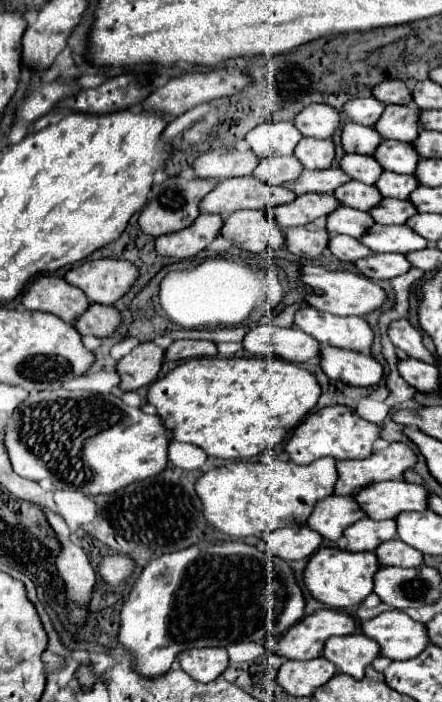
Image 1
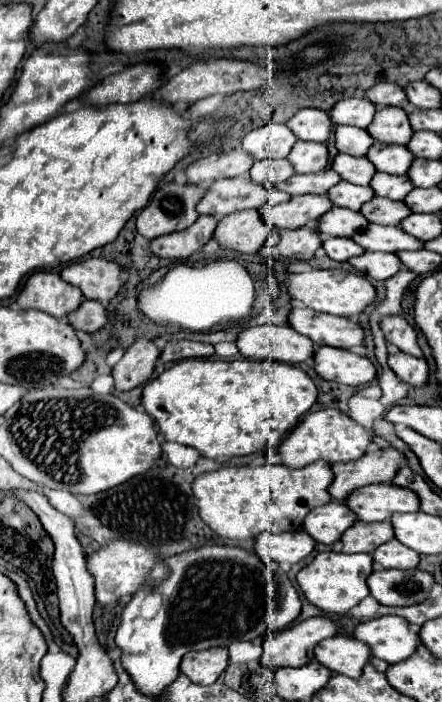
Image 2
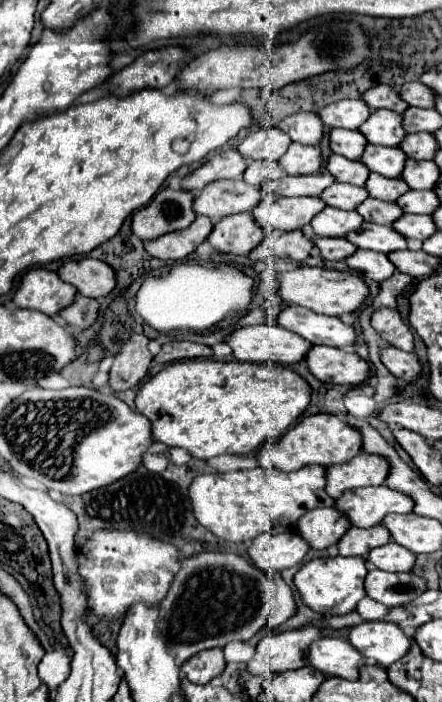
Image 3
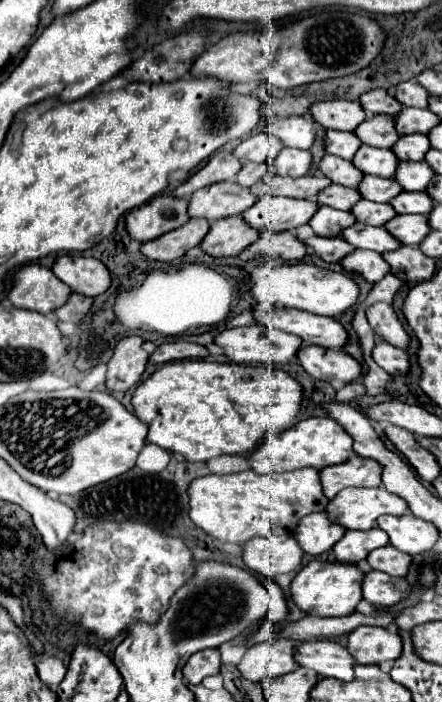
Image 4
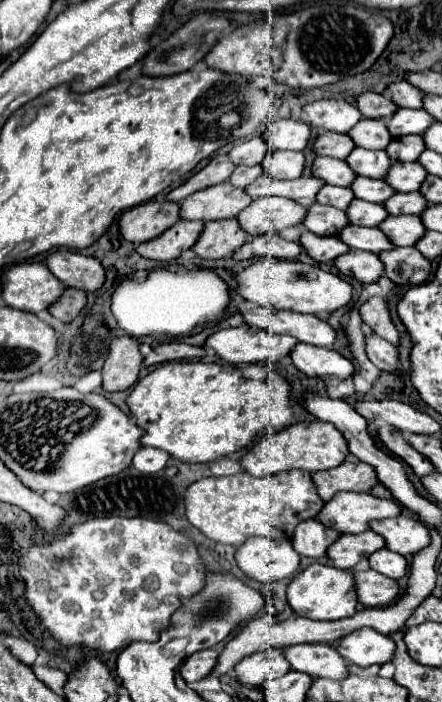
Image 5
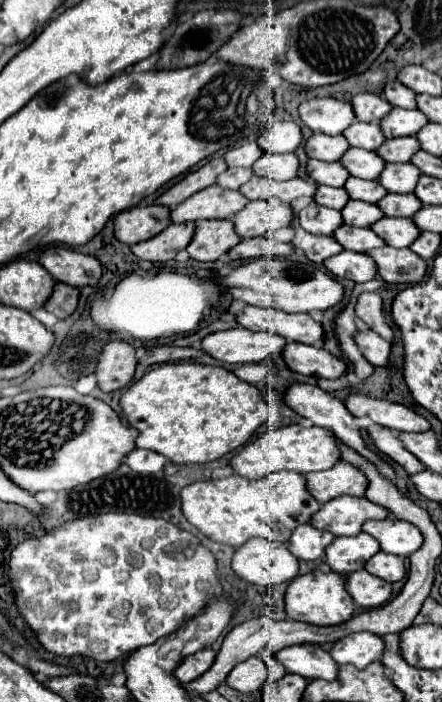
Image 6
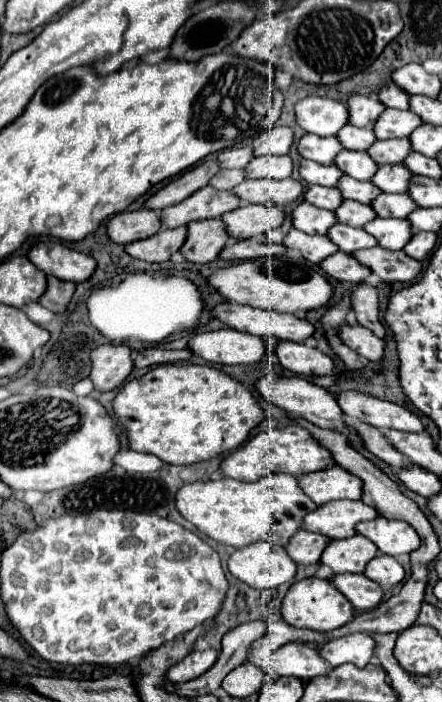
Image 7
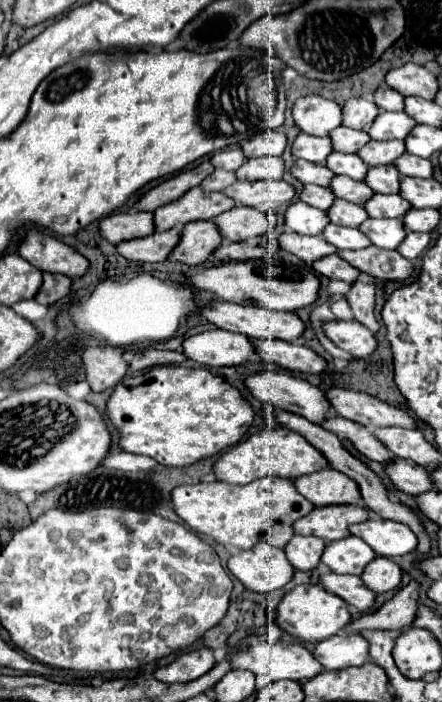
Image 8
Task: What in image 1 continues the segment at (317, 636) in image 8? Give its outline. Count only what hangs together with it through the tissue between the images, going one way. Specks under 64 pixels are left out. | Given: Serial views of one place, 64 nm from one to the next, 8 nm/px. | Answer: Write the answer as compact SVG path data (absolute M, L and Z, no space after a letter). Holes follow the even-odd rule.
M322 548L310 558L302 580L314 600L332 610L346 610L358 606L372 592L372 576L376 574L376 570L378 560L374 552L346 552L338 548Z

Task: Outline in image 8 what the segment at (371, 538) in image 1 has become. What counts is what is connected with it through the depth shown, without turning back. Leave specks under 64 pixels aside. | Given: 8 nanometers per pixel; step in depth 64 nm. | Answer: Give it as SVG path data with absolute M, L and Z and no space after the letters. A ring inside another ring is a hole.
M348 536L344 540L336 540L324 548L322 562L336 574L356 574L360 576L364 566L374 560L372 548L364 544L364 540L356 536Z

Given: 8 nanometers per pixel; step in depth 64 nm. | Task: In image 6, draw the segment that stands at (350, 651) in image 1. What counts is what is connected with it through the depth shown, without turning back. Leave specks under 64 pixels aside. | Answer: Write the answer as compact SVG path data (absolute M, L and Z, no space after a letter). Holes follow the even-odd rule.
M296 644L286 646L278 654L272 656L276 662L280 662L288 674L298 674L308 680L322 678L322 680L334 680L338 672L338 664L328 656L326 650L312 644Z

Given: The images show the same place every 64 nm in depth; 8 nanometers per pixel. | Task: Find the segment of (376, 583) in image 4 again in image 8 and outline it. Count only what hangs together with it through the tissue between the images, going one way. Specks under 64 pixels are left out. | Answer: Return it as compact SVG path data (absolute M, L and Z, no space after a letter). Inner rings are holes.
M330 572L330 574L320 576L318 584L326 592L340 596L346 604L354 606L360 612L368 610L374 604L374 598L376 598L372 592L368 592L368 588L364 588L360 576L344 576L344 574Z

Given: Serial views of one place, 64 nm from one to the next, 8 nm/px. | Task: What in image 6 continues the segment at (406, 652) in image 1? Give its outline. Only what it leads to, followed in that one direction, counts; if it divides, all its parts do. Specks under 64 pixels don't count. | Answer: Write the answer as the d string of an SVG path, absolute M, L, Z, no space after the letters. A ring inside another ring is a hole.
M372 632L348 634L342 640L334 642L328 650L336 664L354 664L356 668L366 668L370 662L380 660L380 652L384 650L382 638Z

